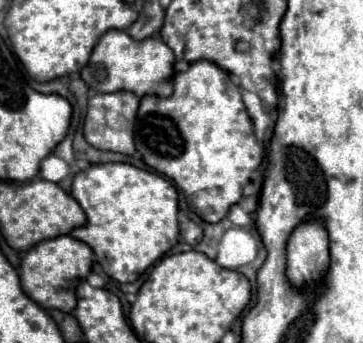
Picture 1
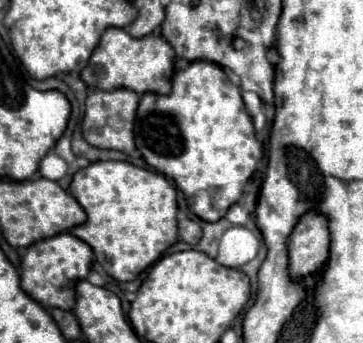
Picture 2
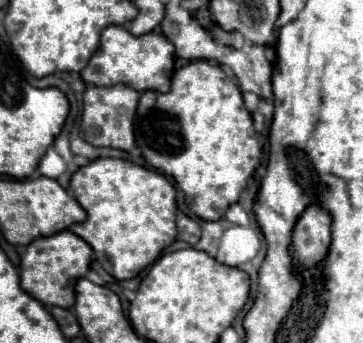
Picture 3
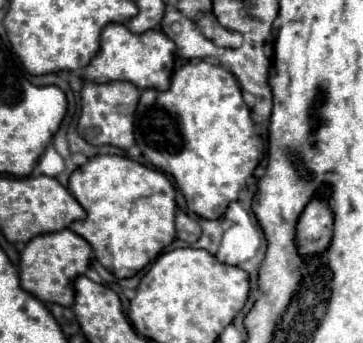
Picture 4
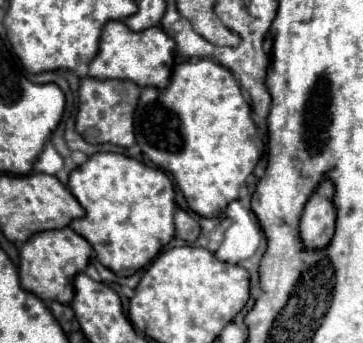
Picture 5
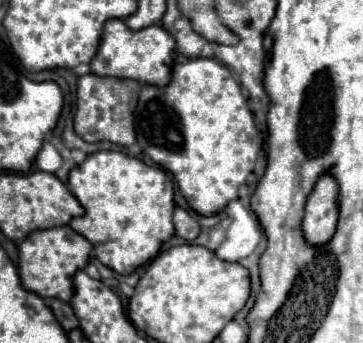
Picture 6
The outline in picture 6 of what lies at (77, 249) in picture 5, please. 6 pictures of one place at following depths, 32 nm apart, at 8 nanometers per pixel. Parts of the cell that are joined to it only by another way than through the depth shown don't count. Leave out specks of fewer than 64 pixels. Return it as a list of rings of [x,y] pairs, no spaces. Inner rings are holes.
[[[70,226],[32,232],[20,244],[18,270],[22,286],[42,298],[58,298],[62,302],[70,302],[74,292],[72,278],[78,270],[84,270],[84,266],[90,260],[90,254],[92,254],[92,244],[84,236],[74,232]]]

